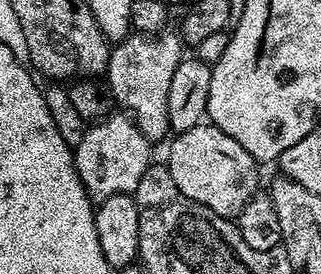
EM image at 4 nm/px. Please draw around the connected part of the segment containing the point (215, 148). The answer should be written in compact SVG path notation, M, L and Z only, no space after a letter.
M202 124L187 132L177 134L169 146L167 165L171 172L171 180L175 180L175 188L183 192L191 200L203 204L211 212L230 220L236 219L237 214L258 193L257 169L259 163L227 132L218 126Z

